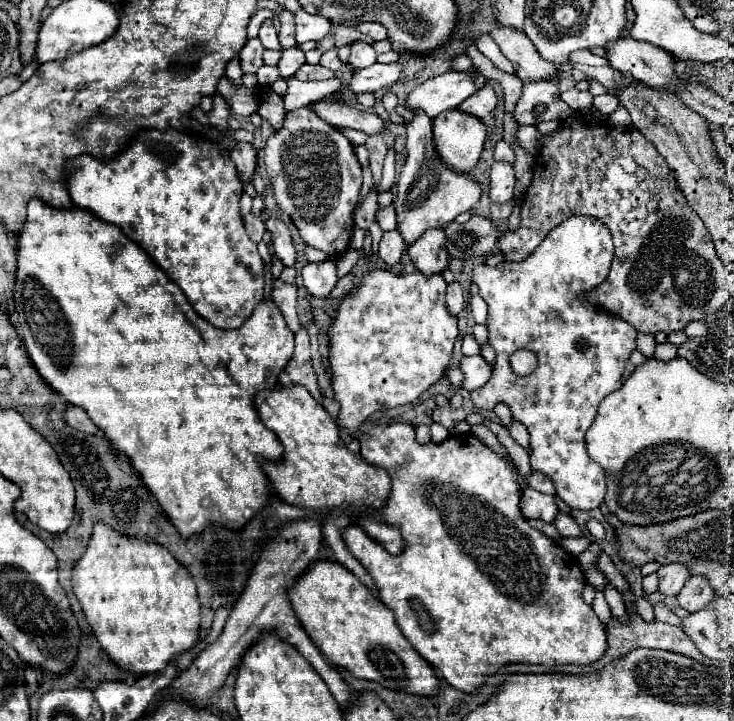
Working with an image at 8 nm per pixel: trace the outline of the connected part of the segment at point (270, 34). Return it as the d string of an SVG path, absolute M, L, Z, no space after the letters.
M267 19L267 21L261 25L261 29L259 29L259 39L261 39L261 43L263 43L263 47L265 47L265 49L283 51L283 49L279 47L277 31L275 31L275 27L273 27L273 21L271 21L271 19Z

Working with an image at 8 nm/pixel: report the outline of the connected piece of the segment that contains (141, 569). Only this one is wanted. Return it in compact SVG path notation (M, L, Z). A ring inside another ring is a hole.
M95 523L91 543L73 569L73 591L103 651L117 667L137 677L175 663L181 653L189 651L199 641L199 599L195 583L191 575L187 575L187 567L179 567L175 557L167 549L155 547L155 543L127 539L111 531L111 527Z

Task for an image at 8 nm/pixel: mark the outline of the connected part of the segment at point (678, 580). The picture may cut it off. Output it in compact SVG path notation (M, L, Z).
M677 563L663 565L657 575L659 575L659 593L661 595L677 595L681 591L681 587L685 585L685 581L689 579L687 569L679 567Z

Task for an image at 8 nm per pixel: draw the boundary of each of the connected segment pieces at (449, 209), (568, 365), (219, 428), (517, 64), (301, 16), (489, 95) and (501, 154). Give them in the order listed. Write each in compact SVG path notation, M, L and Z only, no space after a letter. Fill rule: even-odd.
M423 111L407 125L407 161L399 175L395 199L397 231L407 245L415 243L427 229L445 229L445 225L449 225L459 213L469 211L481 197L481 187L477 181L473 181L469 175L459 175L441 163L433 149L431 131L433 123L427 119L427 115L423 115Z
M569 217L567 221L561 223L561 227L555 227L555 229L545 237L545 241L533 251L533 255L529 255L525 261L521 261L521 263L503 261L503 263L495 265L495 267L489 267L489 265L481 263L481 265L477 265L477 267L473 269L473 283L479 287L479 295L485 299L485 303L487 303L487 307L489 307L489 315L487 315L485 327L487 327L487 331L489 331L489 345L495 349L495 355L497 355L497 361L495 361L495 367L493 367L495 371L493 371L491 379L487 381L487 385L483 385L481 389L471 391L473 407L479 409L479 411L493 411L493 409L495 409L495 403L505 403L505 405L511 409L513 419L515 419L515 421L521 421L521 423L527 427L527 431L529 431L529 437L531 437L531 469L545 473L545 475L553 481L557 495L559 495L571 509L585 509L585 511L587 511L587 509L595 509L595 507L601 505L601 501L605 499L605 485L607 485L607 481L605 481L605 471L589 457L589 453L587 453L587 449L585 449L585 433L587 433L587 429L591 427L591 423L593 423L593 419L595 419L595 415L597 415L599 403L601 403L609 393L617 391L617 389L623 385L625 361L627 361L629 355L635 351L635 339L637 339L637 331L635 331L627 321L623 321L623 319L619 319L619 317L615 317L615 315L611 315L611 313L599 309L595 303L589 303L589 299L587 299L587 293L589 293L593 287L601 285L601 283L607 279L611 261L613 261L613 239L611 239L611 233L607 231L607 227L603 227L603 223L597 223L597 219ZM517 349L529 349L529 351L533 351L533 353L537 355L537 359L539 359L537 369L535 369L531 375L527 375L527 377L519 377L519 375L515 375L515 373L511 371L509 357L511 357Z
M31 201L27 205L27 223L23 231L17 237L19 249L17 249L17 281L15 281L15 313L21 325L23 341L27 347L27 353L31 355L33 365L37 367L39 375L47 381L47 385L65 397L69 405L81 407L97 427L105 433L111 447L123 455L133 471L143 479L145 487L153 493L165 515L171 523L175 523L175 529L183 539L201 537L209 527L225 527L229 531L243 529L259 509L263 509L269 501L271 487L269 479L263 471L263 463L277 463L283 459L283 445L277 439L275 433L271 433L259 419L255 409L255 391L261 391L263 387L275 387L279 373L285 369L285 365L291 361L295 351L293 333L287 327L279 307L273 303L273 299L263 299L253 315L239 327L239 329L217 329L211 323L203 321L193 307L187 303L187 297L183 291L151 261L151 257L131 239L127 239L115 225L109 225L101 221L99 217L91 215L91 211L83 211L79 207L73 209L51 209L43 201Z
M501 27L495 29L491 37L499 45L501 53L511 61L517 71L517 77L523 83L555 77L557 67L537 53L535 45L531 43L531 39L525 37L525 33L519 33L513 27Z
M297 11L295 13L295 39L297 43L305 43L305 41L319 41L325 35L329 35L329 31L333 29L333 25L319 17L319 15L309 15L307 11Z
M487 83L483 89L475 91L475 95L467 97L457 109L465 111L465 113L469 113L469 115L473 115L477 119L485 119L485 117L489 117L493 113L495 105L497 105L497 97L495 97L491 85Z
M499 141L497 147L495 147L495 159L513 165L515 163L515 151L513 151L513 147L507 141Z

